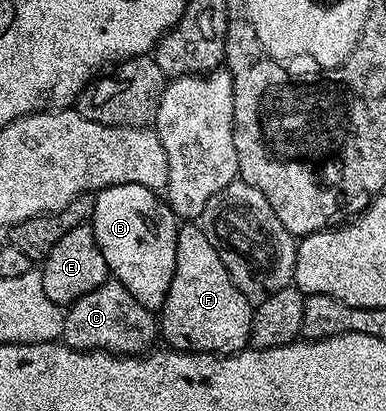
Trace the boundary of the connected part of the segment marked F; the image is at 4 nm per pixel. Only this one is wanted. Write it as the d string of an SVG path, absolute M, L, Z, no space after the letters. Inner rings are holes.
M198 223L180 224L173 283L169 283L169 295L165 295L165 303L158 318L162 340L167 340L171 344L168 346L180 353L241 353L248 348L251 339L252 312L252 302L233 283L225 263L221 263L221 255L217 255L217 247L209 243L205 231Z

